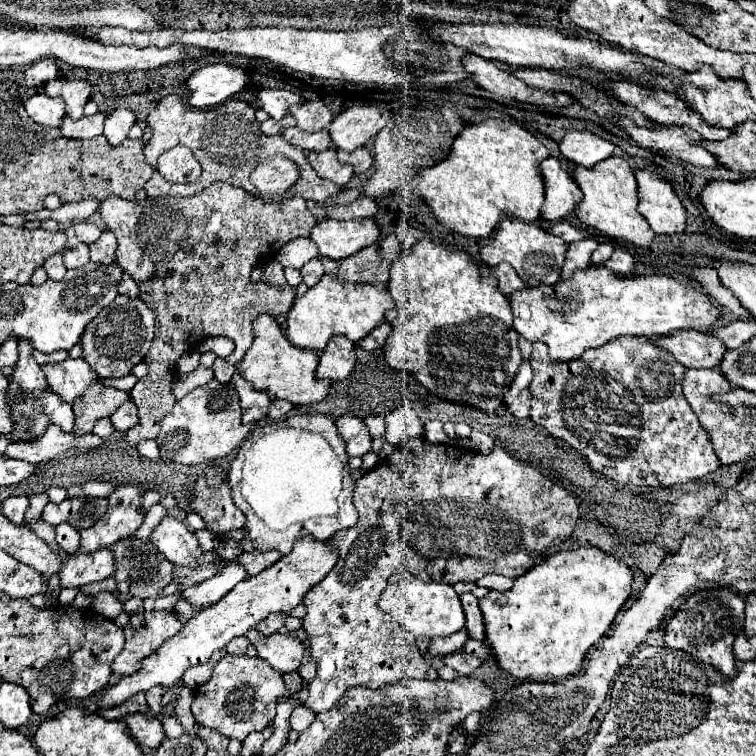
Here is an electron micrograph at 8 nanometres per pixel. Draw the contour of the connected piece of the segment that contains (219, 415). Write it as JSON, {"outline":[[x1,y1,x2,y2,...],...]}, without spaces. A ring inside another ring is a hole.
{"outline":[[212,380,206,386,192,390,174,404,172,412,166,414,162,420,162,430,156,442,164,460,180,464,200,464,232,454,234,448,250,434,250,430,252,424,242,424,238,392,234,390,234,384,220,384,218,380]]}

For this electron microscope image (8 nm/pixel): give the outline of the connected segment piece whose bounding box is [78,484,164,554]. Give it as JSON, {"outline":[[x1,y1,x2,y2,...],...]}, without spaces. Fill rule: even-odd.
{"outline":[[130,484,118,486,108,496,108,510,106,510,106,514,94,526,90,526,88,530,82,530,82,546,80,546,78,552,88,554,88,552,94,552,94,550,104,548,104,546,110,548,116,540,132,536,142,526,148,508,154,506,154,504,160,504,162,498,164,498,164,494,160,494,160,492,152,490,152,488,144,488,140,484,136,484,136,486,130,486]]}

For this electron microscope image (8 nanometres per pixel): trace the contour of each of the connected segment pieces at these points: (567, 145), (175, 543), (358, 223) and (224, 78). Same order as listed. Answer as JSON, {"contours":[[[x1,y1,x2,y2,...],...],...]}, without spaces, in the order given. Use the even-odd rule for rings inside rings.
{"contours":[[[570,130,560,142,560,150,570,162,592,168,596,162,612,156,614,144,592,132]],[[164,516,160,524,152,530,150,540,156,546,156,550,162,552,170,562,188,568,198,566,202,550,198,546,196,536,186,528,184,522,172,516]],[[328,218,312,228,310,238,314,240,322,256,342,260,374,244,380,238,380,228,372,218,358,218,346,222]],[[210,64,188,78,188,102,196,108,216,106,250,84,248,70,230,64]]]}

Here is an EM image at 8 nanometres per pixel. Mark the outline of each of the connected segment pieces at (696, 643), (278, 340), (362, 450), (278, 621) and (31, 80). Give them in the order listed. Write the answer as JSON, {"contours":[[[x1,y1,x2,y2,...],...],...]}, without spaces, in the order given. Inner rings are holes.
{"contours":[[[706,588,690,594,680,610,668,620,664,634,668,648,680,648,694,658,700,658,712,664,718,672,732,678,736,676,736,658,732,654,732,644,744,628,744,600,738,594,732,594,728,588]],[[260,314,254,320,254,342,244,354,242,362,238,364,238,372,248,382,252,382,256,390,268,392,272,400,282,398,296,406,310,406,310,404,322,402,328,396,332,382,316,378,316,368,318,368,318,354,312,350,302,350,294,346,284,336,280,324,272,316]],[[340,416,336,420,338,432,344,436,350,456,364,456,372,450,372,436,358,416]],[[272,614,272,616,264,618,264,620,256,626,256,630,258,630,262,636,272,636,272,634,276,634,276,632,282,630,284,616,286,616,286,614]],[[44,58,36,64,32,64,30,68,26,68,24,76,26,76,26,86,42,86,48,80,58,76,58,66,52,58]]]}

